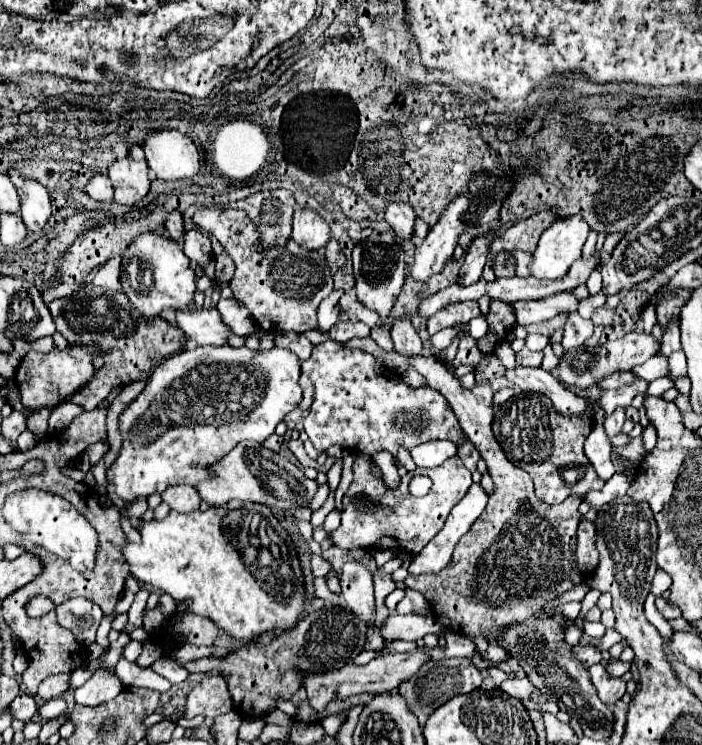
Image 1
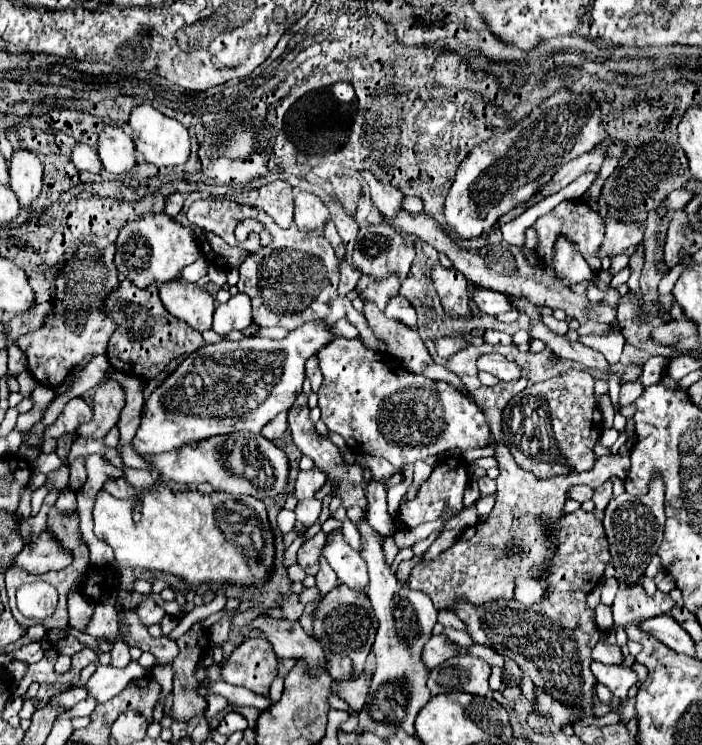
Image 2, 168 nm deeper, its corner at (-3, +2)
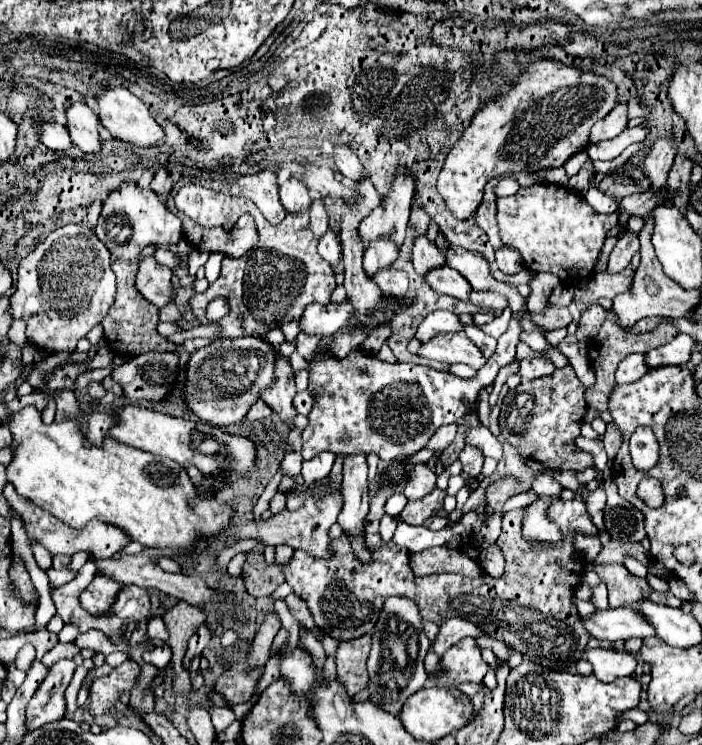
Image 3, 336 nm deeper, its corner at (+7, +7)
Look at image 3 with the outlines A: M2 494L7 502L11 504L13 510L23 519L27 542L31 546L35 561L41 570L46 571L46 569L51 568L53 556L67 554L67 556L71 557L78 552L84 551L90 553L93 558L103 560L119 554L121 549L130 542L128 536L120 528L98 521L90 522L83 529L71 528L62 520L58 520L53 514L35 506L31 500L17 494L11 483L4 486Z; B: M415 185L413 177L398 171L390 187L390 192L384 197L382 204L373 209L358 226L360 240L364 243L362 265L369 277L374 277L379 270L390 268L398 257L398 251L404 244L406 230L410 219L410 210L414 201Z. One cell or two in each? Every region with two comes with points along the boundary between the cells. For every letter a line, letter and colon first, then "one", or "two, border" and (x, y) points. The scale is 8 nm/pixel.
A: two, border (31, 546), (34, 543), (40, 543), (52, 556)
B: two, border (365, 248), (374, 240), (386, 236), (394, 243), (398, 250)

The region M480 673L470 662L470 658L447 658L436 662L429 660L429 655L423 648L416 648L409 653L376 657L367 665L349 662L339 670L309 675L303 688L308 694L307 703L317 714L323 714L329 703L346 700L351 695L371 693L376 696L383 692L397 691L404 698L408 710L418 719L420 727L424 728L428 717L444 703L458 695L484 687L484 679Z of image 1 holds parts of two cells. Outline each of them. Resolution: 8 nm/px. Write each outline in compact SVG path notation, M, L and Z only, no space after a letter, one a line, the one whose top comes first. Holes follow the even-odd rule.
M416 648L409 653L396 653L382 655L369 661L367 665L354 665L349 662L339 670L325 671L323 674L309 675L305 681L304 689L307 692L307 703L317 714L323 714L331 702L343 701L351 695L359 693L371 693L380 695L383 692L393 692L398 690L400 682L407 680L416 672L421 664L429 661L429 655L423 648Z
M447 658L439 662L429 660L421 664L411 677L401 681L396 691L404 698L408 710L418 719L420 727L424 728L428 717L444 703L458 695L484 687L484 679L480 673L470 662L470 658Z

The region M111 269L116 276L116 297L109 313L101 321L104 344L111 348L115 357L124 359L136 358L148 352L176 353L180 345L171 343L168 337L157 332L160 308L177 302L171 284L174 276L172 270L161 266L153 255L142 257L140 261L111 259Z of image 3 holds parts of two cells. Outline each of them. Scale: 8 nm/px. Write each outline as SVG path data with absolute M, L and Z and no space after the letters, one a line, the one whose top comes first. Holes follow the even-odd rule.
M155 256L142 257L138 261L136 287L142 296L157 308L176 304L177 296L173 295L173 272L161 266Z
M111 259L111 269L116 276L116 297L109 313L106 313L101 326L104 330L104 344L111 348L115 357L124 359L136 358L148 352L176 353L178 344L171 343L168 337L157 332L160 309L150 304L136 287L138 261L119 261Z

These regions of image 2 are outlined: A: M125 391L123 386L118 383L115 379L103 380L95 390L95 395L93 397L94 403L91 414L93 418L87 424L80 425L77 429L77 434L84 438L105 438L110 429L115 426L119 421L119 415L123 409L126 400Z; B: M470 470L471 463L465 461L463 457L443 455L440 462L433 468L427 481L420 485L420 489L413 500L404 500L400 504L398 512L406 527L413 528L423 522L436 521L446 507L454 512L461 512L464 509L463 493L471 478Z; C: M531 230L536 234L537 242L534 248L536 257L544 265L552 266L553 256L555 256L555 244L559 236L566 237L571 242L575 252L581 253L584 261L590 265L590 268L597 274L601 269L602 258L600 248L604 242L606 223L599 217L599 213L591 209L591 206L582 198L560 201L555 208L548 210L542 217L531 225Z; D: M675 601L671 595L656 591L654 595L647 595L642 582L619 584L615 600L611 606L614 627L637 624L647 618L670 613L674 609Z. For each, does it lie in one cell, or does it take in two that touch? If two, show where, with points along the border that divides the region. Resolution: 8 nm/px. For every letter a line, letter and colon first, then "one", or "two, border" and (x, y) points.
A: one
B: one
C: one
D: one

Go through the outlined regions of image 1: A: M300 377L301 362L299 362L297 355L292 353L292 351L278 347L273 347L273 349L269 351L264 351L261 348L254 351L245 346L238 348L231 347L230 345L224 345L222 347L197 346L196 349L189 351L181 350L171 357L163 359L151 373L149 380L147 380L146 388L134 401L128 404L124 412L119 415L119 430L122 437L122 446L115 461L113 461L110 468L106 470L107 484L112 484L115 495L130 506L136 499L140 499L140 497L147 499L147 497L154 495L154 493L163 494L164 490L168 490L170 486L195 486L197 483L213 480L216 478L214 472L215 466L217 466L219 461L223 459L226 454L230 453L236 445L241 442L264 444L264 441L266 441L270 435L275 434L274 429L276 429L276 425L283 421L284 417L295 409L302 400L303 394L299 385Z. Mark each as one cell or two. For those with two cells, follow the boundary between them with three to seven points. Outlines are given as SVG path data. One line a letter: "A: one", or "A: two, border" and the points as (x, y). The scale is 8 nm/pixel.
A: one

